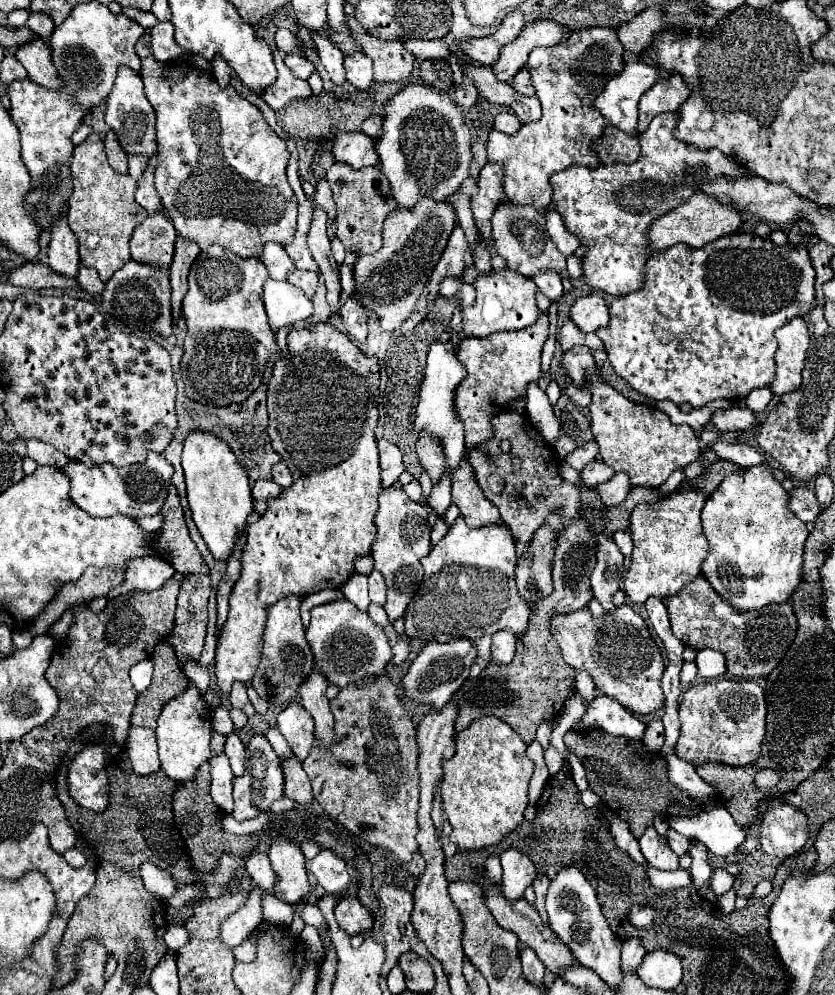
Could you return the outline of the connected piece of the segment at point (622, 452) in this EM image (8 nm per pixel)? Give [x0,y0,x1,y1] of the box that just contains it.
[562,346,701,488]

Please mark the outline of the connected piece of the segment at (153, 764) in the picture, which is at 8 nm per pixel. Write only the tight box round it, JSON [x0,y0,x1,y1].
[126,726,160,776]

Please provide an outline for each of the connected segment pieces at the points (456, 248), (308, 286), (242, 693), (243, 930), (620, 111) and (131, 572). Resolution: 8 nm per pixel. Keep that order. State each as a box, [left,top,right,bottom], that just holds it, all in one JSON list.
[[430,222,468,306],[288,270,318,298],[230,682,256,716],[220,890,266,946],[594,58,670,134],[108,556,174,600]]

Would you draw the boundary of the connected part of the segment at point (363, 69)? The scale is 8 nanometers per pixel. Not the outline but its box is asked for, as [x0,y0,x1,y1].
[344,54,374,90]

